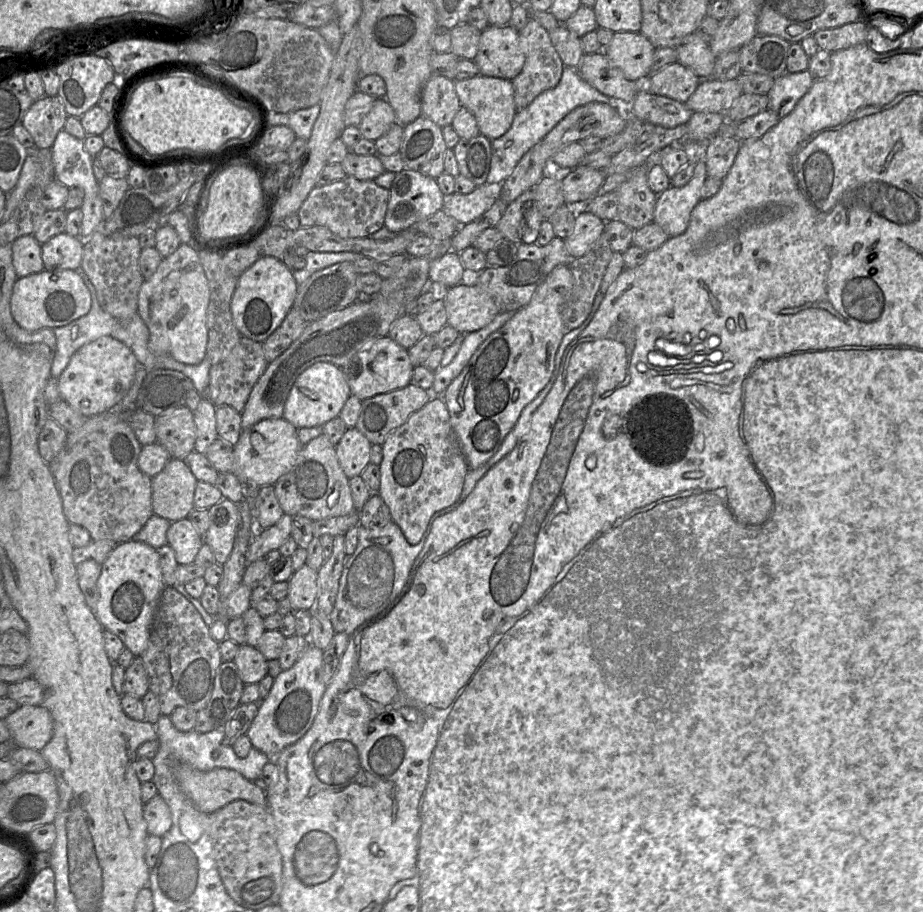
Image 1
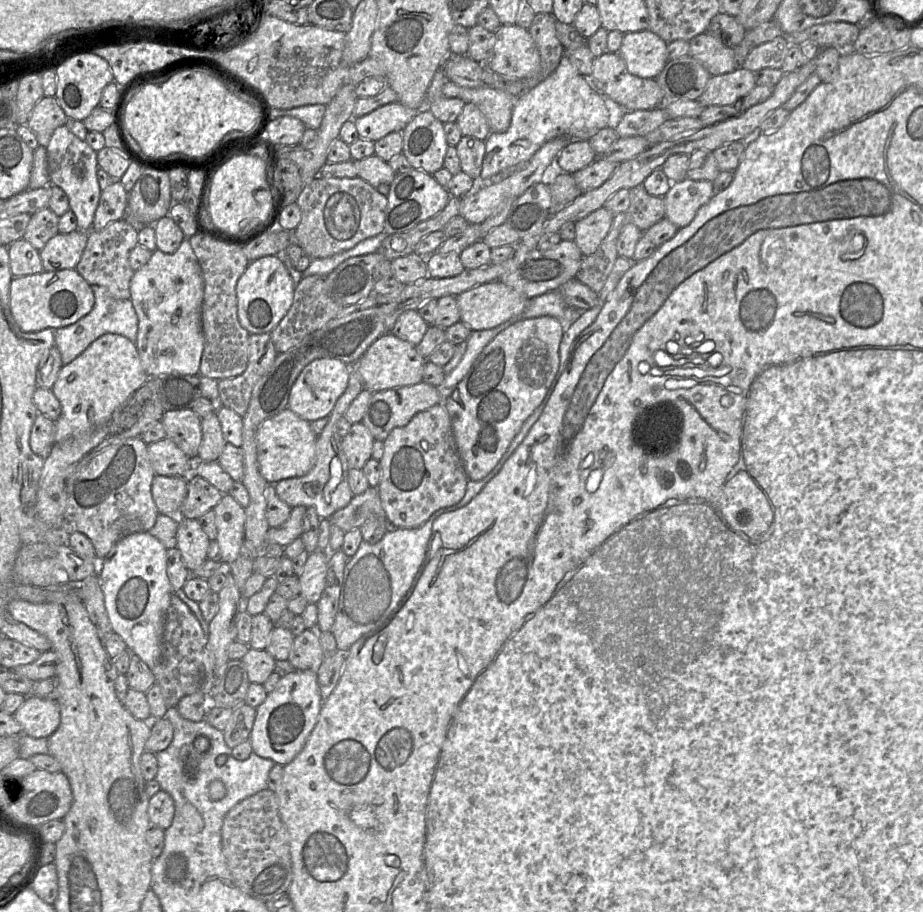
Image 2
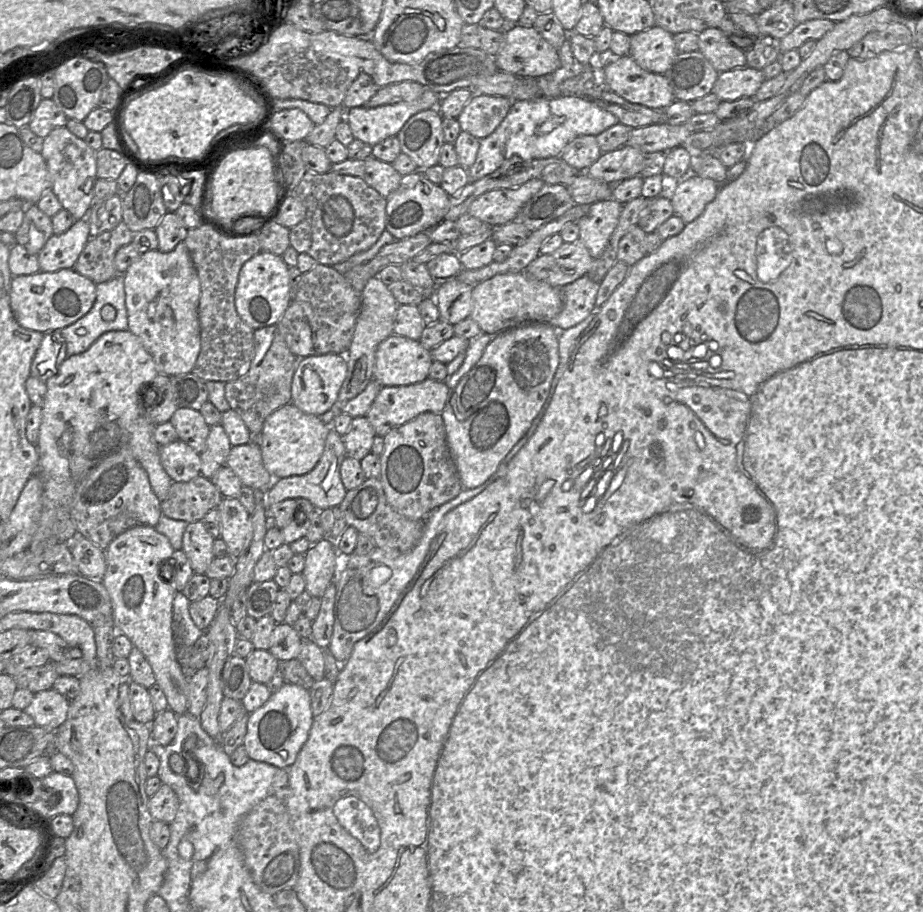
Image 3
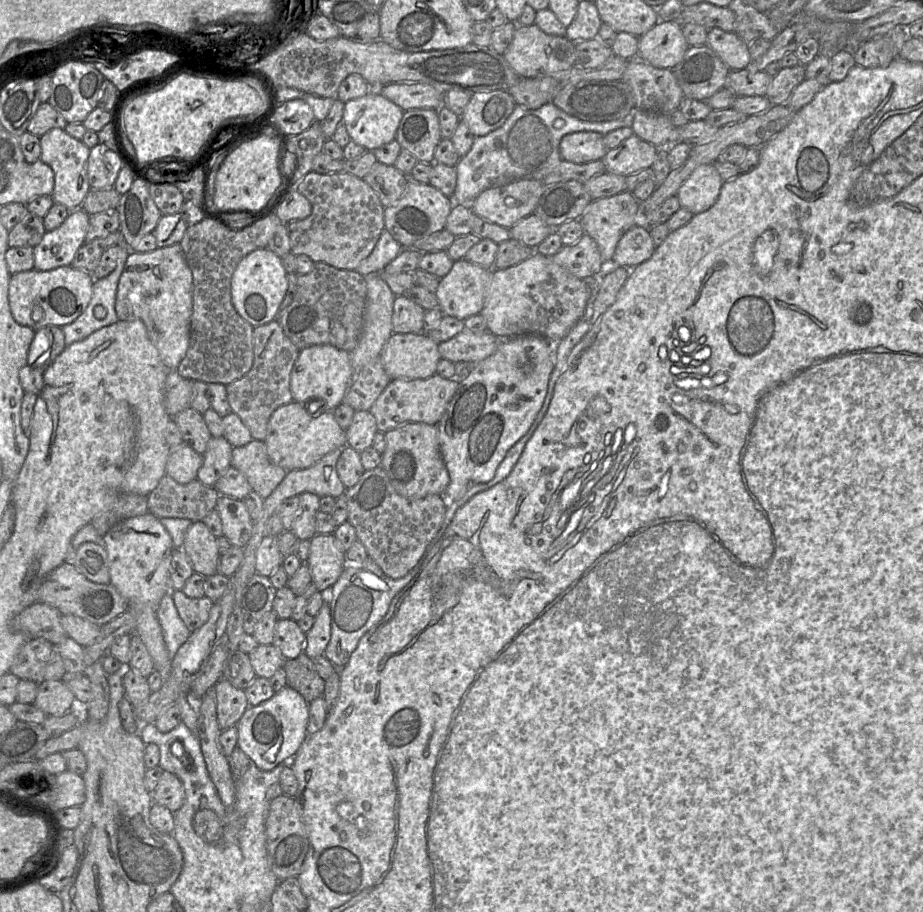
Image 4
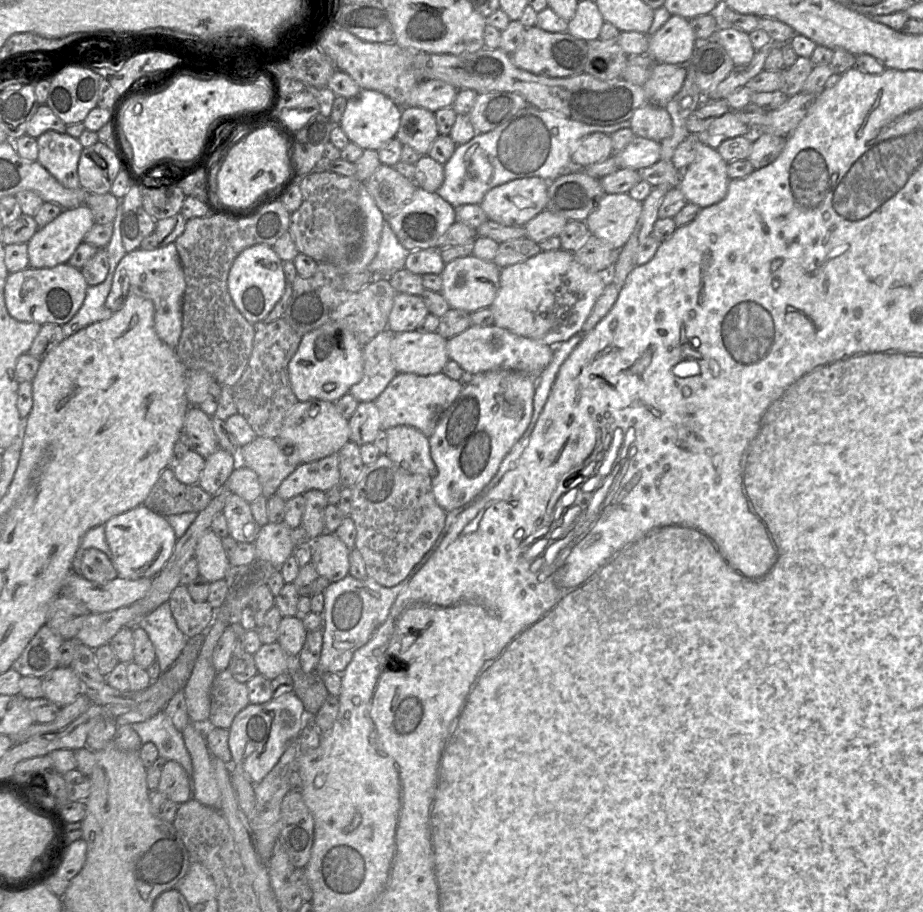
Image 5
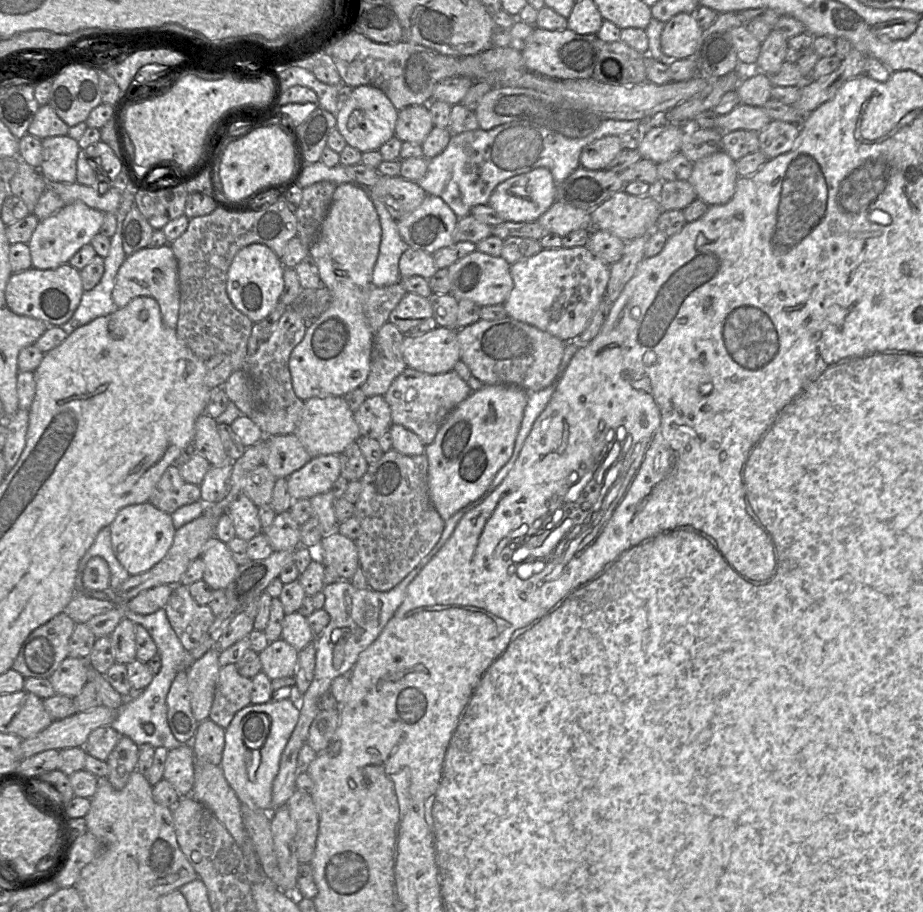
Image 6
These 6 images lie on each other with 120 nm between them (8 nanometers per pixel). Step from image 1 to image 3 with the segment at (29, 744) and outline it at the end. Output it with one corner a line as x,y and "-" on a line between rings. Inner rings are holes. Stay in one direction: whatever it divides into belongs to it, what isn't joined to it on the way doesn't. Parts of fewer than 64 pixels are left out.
49,689
36,693
24,711
33,718
36,726
56,730
65,722
69,704
64,696

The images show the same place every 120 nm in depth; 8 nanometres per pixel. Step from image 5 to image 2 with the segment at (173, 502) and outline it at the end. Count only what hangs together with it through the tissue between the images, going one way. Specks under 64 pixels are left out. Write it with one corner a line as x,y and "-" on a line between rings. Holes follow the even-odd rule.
200,476
187,481
187,494
180,506
180,516
197,519
218,504
223,494

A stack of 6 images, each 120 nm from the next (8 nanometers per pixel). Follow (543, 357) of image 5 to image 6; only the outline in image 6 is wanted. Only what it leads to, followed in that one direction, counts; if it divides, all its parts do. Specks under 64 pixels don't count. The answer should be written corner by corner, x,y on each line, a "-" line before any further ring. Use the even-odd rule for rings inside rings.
509,316
482,320
457,330
460,360
484,385
515,386
527,393
542,390
558,381
558,369
567,342

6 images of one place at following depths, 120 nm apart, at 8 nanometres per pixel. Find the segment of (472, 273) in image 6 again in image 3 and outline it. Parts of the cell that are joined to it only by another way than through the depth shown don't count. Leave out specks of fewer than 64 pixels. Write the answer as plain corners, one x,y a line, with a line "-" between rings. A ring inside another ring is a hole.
458,279
439,281
433,289
433,298
439,308
440,319
452,325
470,318
472,312
472,288

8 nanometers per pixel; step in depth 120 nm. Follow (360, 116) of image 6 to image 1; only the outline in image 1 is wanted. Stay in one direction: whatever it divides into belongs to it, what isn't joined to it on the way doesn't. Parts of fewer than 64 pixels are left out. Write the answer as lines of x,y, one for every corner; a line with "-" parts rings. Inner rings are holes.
484,75
455,80
455,91
462,107
467,108
475,116
480,134
496,139
504,135
512,126
516,115
516,105
514,101
514,86
511,80
-
377,98
358,128
363,138
375,142
378,138
386,134
396,122
394,109
386,98

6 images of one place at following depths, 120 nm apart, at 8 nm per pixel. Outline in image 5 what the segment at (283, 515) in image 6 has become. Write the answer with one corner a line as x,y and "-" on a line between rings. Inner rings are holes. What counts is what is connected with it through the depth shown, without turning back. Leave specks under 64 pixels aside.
284,521
267,523
260,527
254,542
257,559
265,560
279,568
288,557
293,555
295,546
291,540
290,528

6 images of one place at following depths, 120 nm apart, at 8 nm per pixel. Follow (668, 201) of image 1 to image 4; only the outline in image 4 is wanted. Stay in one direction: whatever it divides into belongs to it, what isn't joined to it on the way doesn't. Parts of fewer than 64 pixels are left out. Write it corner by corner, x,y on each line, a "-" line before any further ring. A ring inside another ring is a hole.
714,164
696,167
675,194
682,208
698,214
712,207
724,181

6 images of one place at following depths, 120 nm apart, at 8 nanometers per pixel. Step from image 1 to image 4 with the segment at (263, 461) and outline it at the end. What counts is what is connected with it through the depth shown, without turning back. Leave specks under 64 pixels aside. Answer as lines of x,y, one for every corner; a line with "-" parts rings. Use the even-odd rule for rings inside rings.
293,400
282,405
272,413
268,422
264,440
268,456
286,471
311,467
330,452
347,446
346,430
336,422
333,411
325,410
318,416
312,416
322,406
321,402
317,405
304,404

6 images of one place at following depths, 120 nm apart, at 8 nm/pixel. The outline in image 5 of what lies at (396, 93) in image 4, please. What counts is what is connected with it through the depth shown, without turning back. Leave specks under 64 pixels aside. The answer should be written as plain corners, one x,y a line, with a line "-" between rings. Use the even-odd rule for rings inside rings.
422,80
411,91
406,106
422,107
435,113
445,107
452,107
458,89
442,80

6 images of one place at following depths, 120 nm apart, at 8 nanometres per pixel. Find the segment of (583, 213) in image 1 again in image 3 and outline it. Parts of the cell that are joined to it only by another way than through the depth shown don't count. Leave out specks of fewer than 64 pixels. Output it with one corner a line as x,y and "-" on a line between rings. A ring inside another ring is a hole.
612,197
592,203
578,221
579,240
593,259
601,256
614,232
623,204

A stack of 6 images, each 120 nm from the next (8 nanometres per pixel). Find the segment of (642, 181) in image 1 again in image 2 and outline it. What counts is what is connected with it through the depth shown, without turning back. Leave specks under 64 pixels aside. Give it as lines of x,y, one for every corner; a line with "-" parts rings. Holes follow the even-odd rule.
641,185
630,189
630,222
642,232
665,217
664,197
650,195

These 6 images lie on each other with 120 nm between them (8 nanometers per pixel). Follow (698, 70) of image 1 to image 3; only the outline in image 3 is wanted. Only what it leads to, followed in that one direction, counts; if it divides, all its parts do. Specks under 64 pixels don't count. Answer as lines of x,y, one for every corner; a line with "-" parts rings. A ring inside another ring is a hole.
708,28
699,33
699,49
712,66
720,73
747,66
746,54
734,46
719,28

